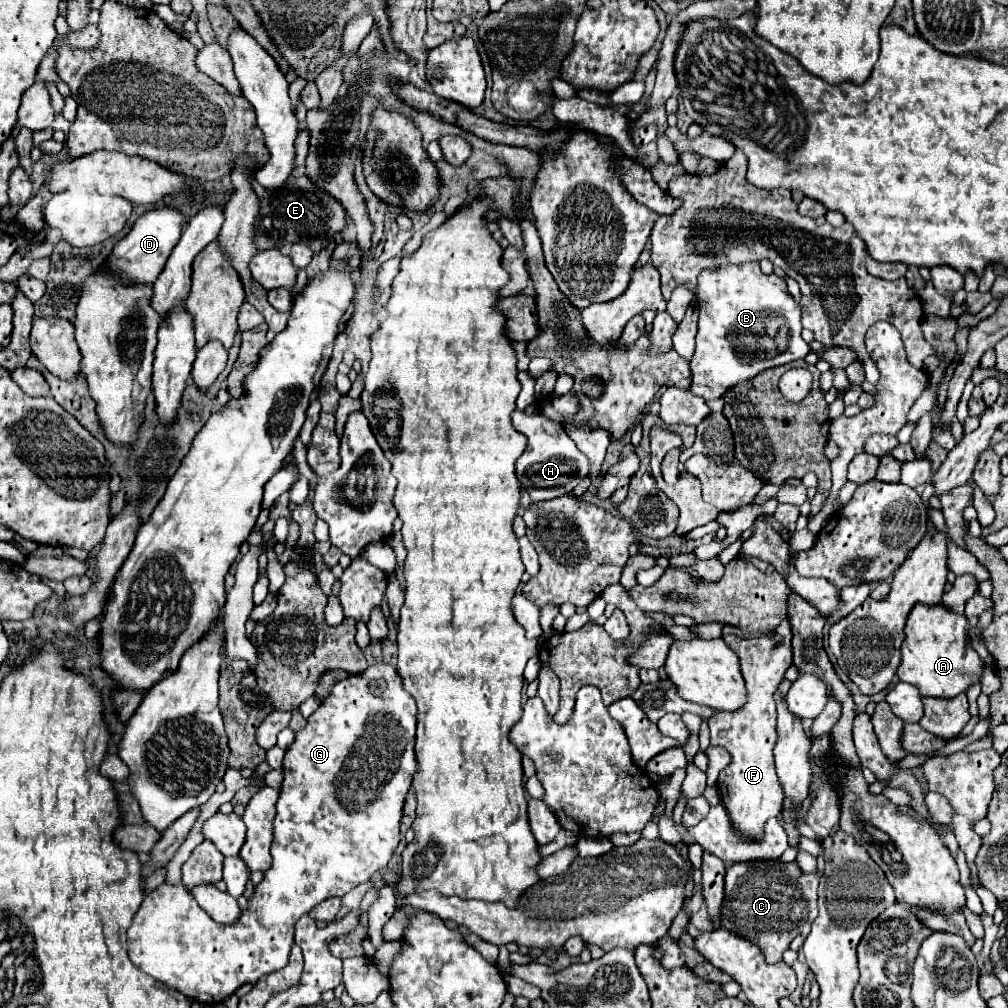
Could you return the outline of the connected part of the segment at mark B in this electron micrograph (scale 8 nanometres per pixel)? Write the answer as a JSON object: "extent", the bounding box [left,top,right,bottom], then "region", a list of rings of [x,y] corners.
{"extent":[690,263,810,399],"region":[[[758,263],[728,265],[716,271],[704,271],[698,279],[698,335],[696,351],[690,359],[692,385],[690,391],[704,399],[720,399],[734,385],[754,379],[758,373],[792,363],[808,355],[810,347],[802,339],[802,309],[788,293],[786,281],[778,275],[762,273]]]}

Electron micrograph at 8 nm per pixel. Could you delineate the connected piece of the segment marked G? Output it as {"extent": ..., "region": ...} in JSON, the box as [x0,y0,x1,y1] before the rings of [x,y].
{"extent":[128,663,418,1005],"region":[[[376,663],[370,665],[366,671],[358,673],[358,675],[350,675],[342,681],[338,681],[330,695],[320,703],[320,707],[308,717],[306,727],[302,727],[296,733],[294,743],[288,747],[286,755],[284,755],[284,781],[282,781],[282,789],[280,789],[280,797],[276,803],[276,817],[274,817],[274,841],[272,841],[272,867],[264,873],[264,879],[254,887],[254,895],[248,901],[248,907],[242,911],[242,915],[238,917],[236,923],[232,925],[224,925],[224,923],[206,923],[206,911],[200,909],[200,905],[190,897],[188,887],[178,885],[160,885],[158,889],[146,893],[138,913],[134,915],[134,921],[128,929],[128,955],[130,961],[144,971],[146,975],[154,977],[156,981],[180,991],[182,995],[186,995],[192,1001],[200,1001],[206,1005],[216,1005],[222,1003],[224,999],[228,999],[238,987],[242,987],[244,983],[256,983],[260,977],[270,975],[272,971],[280,971],[282,967],[286,967],[288,959],[290,959],[290,949],[294,945],[294,925],[296,921],[310,913],[312,907],[316,907],[318,903],[322,903],[328,897],[344,897],[348,891],[352,891],[354,887],[366,883],[374,873],[384,871],[390,857],[394,855],[398,843],[400,843],[400,819],[402,819],[402,807],[404,807],[404,799],[408,795],[408,789],[412,785],[412,777],[416,773],[418,761],[414,755],[414,735],[416,735],[416,703],[414,697],[404,691],[402,685],[402,677],[398,675],[396,667],[388,665],[388,663]]]}

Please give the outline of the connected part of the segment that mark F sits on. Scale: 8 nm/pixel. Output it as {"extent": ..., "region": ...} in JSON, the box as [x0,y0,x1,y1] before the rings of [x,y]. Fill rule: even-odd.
{"extent":[708,621,792,839],"region":[[[782,621],[768,635],[750,639],[738,635],[722,635],[722,639],[740,659],[740,671],[746,681],[748,701],[736,711],[714,709],[714,715],[708,719],[710,745],[724,747],[732,755],[730,765],[718,777],[718,791],[738,831],[756,839],[762,835],[766,819],[780,815],[784,807],[784,791],[774,769],[772,753],[776,743],[774,691],[778,689],[778,683],[784,679],[786,669],[792,665],[792,635],[788,621]]]}

